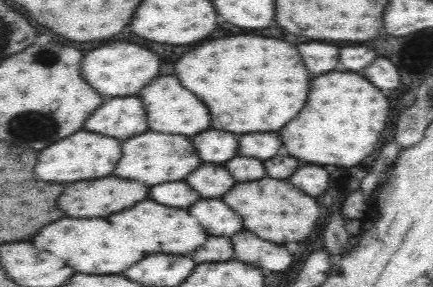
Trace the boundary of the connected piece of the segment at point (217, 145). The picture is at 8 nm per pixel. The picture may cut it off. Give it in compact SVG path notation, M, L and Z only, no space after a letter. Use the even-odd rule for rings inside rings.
M205 130L197 136L193 136L191 144L193 144L197 156L207 164L209 162L223 164L229 158L233 158L235 150L237 150L237 138L229 132L219 132L219 130Z

